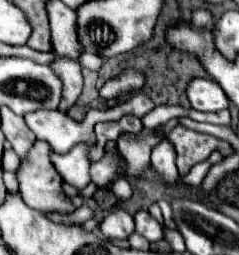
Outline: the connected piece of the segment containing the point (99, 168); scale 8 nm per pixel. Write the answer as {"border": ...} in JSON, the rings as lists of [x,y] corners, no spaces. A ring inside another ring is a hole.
{"border":[[[109,141],[105,146],[104,157],[90,167],[90,177],[98,185],[98,189],[104,189],[112,181],[116,181],[118,173],[122,171],[122,161],[118,159],[116,141]]]}

